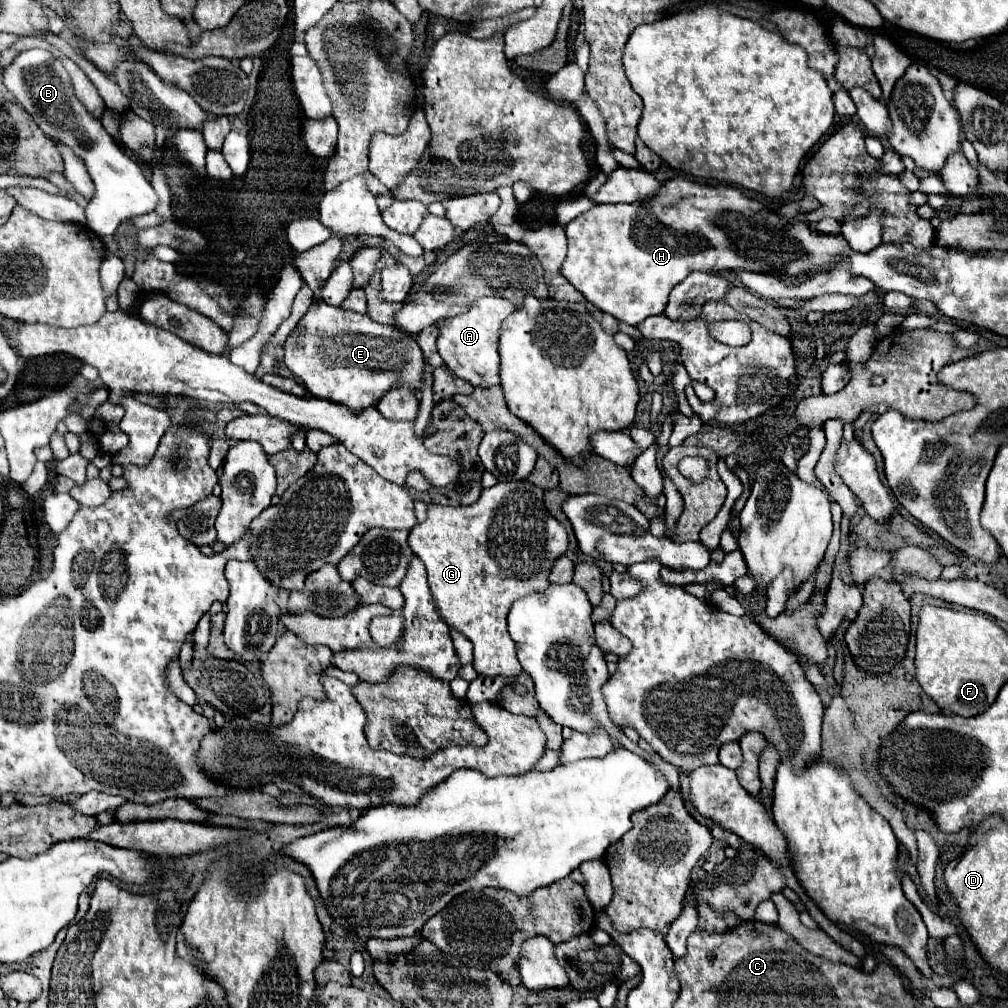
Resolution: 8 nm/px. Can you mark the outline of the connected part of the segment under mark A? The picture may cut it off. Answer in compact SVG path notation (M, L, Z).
M481 297L477 305L473 305L467 313L449 317L441 325L441 333L437 339L439 355L445 365L461 379L469 381L473 387L493 387L499 385L499 329L503 319L507 319L517 307L501 297Z

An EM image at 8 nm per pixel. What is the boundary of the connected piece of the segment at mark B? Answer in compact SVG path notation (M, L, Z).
M27 49L17 53L11 65L3 69L3 85L15 95L17 103L23 105L23 109L49 139L69 147L85 163L95 185L93 199L85 209L85 219L97 235L113 235L121 221L149 213L157 207L157 195L141 173L141 167L123 151L119 151L119 145L103 129L101 121L93 117L75 97L69 73L53 57L53 53L45 49Z

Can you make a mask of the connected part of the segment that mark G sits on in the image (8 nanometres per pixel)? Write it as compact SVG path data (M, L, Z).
M497 483L481 491L481 497L469 507L443 507L429 505L425 523L413 527L409 533L411 551L425 563L429 573L429 587L435 597L437 609L449 627L455 627L475 647L473 667L479 675L515 677L521 673L517 649L511 647L507 633L507 613L511 605L531 593L545 591L553 563L567 551L567 533L543 505L543 491L529 487L529 483Z

